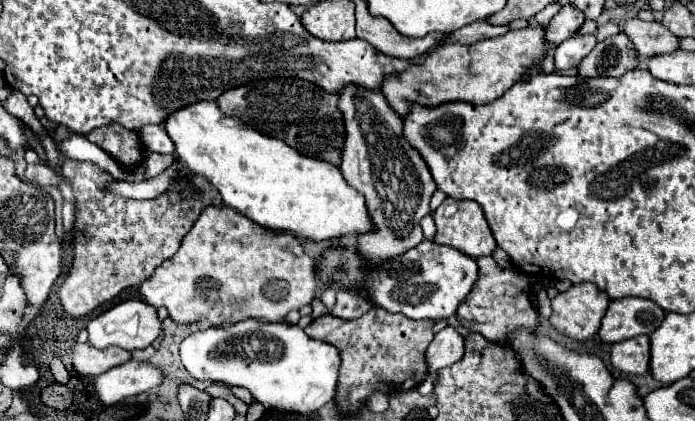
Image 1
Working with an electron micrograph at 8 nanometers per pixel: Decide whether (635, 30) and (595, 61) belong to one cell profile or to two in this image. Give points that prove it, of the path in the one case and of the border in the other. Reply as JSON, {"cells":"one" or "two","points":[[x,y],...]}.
{"cells":"two","points":[[622,30],[626,33],[626,36],[628,36],[628,38],[632,41],[633,47],[636,49],[639,59],[642,61],[642,63]]}

